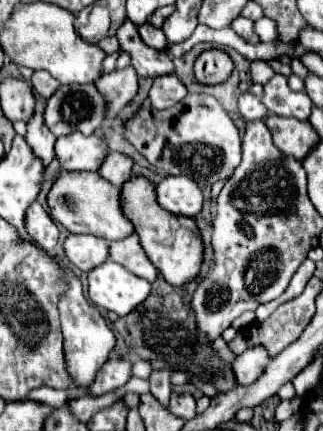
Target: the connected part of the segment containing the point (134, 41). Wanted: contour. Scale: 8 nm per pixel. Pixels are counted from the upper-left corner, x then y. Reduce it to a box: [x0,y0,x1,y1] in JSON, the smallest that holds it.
[117,20,175,78]

